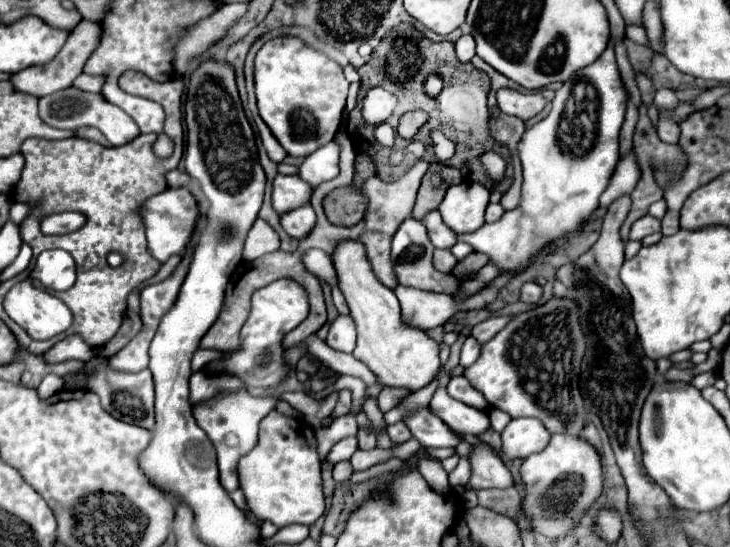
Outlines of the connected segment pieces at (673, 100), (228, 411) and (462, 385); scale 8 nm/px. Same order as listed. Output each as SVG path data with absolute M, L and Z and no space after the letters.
M661 88L657 94L655 94L655 106L661 110L661 108L673 108L677 104L677 96L673 90L669 88Z
M241 392L241 396L217 396L213 404L201 404L193 408L197 424L205 430L209 440L213 442L217 450L217 462L219 462L219 474L221 484L227 488L227 492L233 492L239 488L239 474L237 464L245 452L251 452L259 442L259 424L261 420L273 410L277 400L273 398L253 398L249 392Z
M453 376L447 384L447 394L463 404L469 404L469 406L475 406L479 410L487 410L487 400L463 378L463 376Z

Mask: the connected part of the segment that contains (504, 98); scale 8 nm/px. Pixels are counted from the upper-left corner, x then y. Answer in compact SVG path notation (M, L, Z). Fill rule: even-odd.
M499 88L497 106L501 112L505 112L509 116L529 120L529 118L537 116L545 108L545 104L549 104L553 100L553 96L555 96L555 92L551 88L543 88L533 94L521 94L511 88Z

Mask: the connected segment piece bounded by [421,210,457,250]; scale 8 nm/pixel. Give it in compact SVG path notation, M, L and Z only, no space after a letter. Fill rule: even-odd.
M437 210L429 212L421 222L425 224L425 228L427 228L427 232L429 232L429 240L431 240L431 244L433 244L435 248L445 248L445 250L449 250L451 246L455 246L457 236L443 224L441 214L439 214Z

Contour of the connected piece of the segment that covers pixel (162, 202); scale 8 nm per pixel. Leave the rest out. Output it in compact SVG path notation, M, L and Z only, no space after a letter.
M167 188L167 192L151 196L143 206L143 220L145 220L147 242L149 242L147 244L149 254L159 264L163 264L171 254L183 254L187 242L193 236L193 228L195 228L197 218L199 218L197 202L187 188Z

